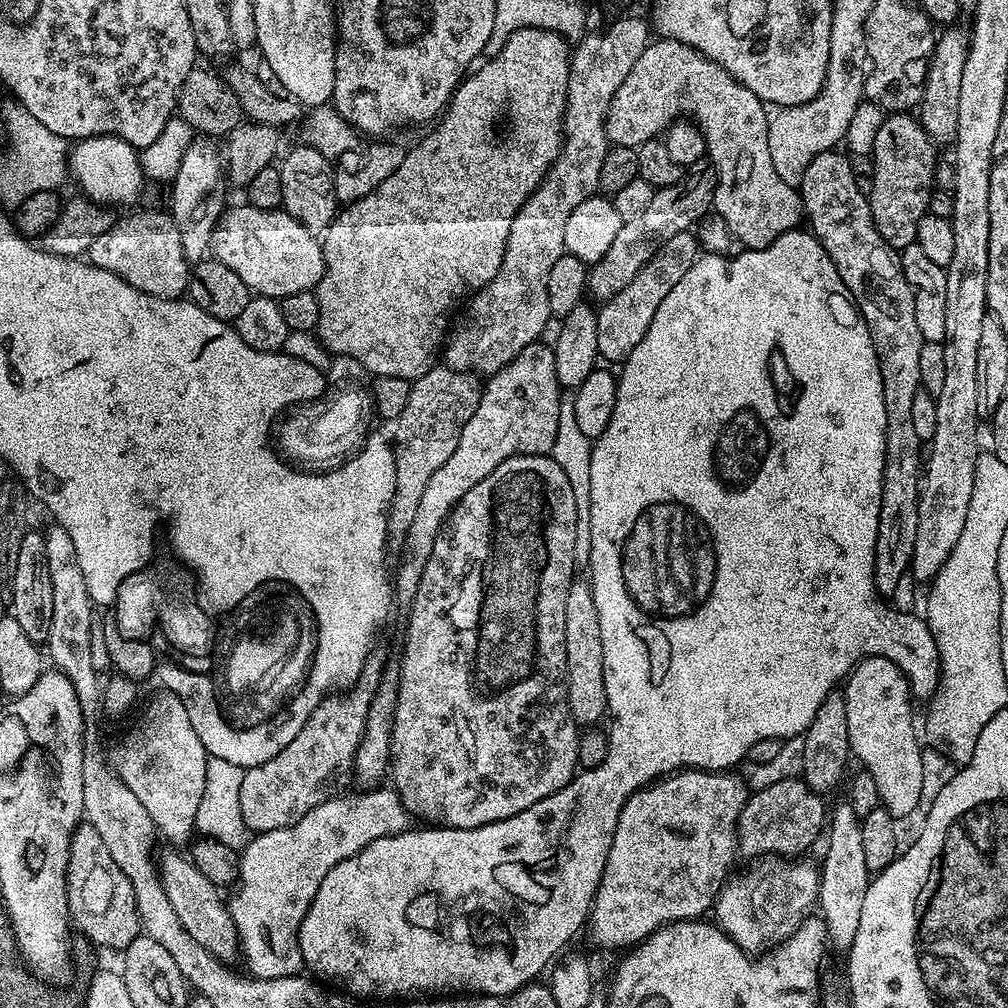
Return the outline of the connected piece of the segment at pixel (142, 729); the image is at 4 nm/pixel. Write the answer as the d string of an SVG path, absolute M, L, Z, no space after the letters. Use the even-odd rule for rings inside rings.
M161 690L151 698L144 708L144 717L141 718L140 725L130 729L117 742L112 756L110 752L110 763L116 777L126 786L130 786L130 791L146 807L146 812L155 822L159 835L174 843L171 845L178 848L184 843L187 845L193 837L196 825L195 816L205 792L208 759L201 739L198 738L194 726L191 726L187 717L186 706L177 695L167 690Z

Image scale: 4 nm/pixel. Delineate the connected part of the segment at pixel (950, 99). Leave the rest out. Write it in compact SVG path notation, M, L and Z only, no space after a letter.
M948 26L936 36L936 50L924 83L924 96L918 105L918 119L933 144L951 145L958 130L958 97L962 91L962 66L966 66L970 32L967 27Z

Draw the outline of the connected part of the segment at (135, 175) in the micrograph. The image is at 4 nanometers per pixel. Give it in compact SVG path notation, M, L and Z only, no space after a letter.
M92 136L89 140L81 140L71 149L68 158L68 171L71 179L76 179L79 190L93 203L101 206L110 204L132 204L140 196L140 191L146 185L144 169L140 167L140 157L137 149L125 140L119 140L117 136Z

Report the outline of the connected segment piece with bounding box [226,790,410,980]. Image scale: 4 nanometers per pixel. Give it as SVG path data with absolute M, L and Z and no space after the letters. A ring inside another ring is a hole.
M395 791L340 795L314 806L294 826L253 835L239 853L236 893L227 897L226 905L240 939L239 955L257 980L294 976L301 971L300 927L322 878L334 866L378 838L409 831L410 813Z

